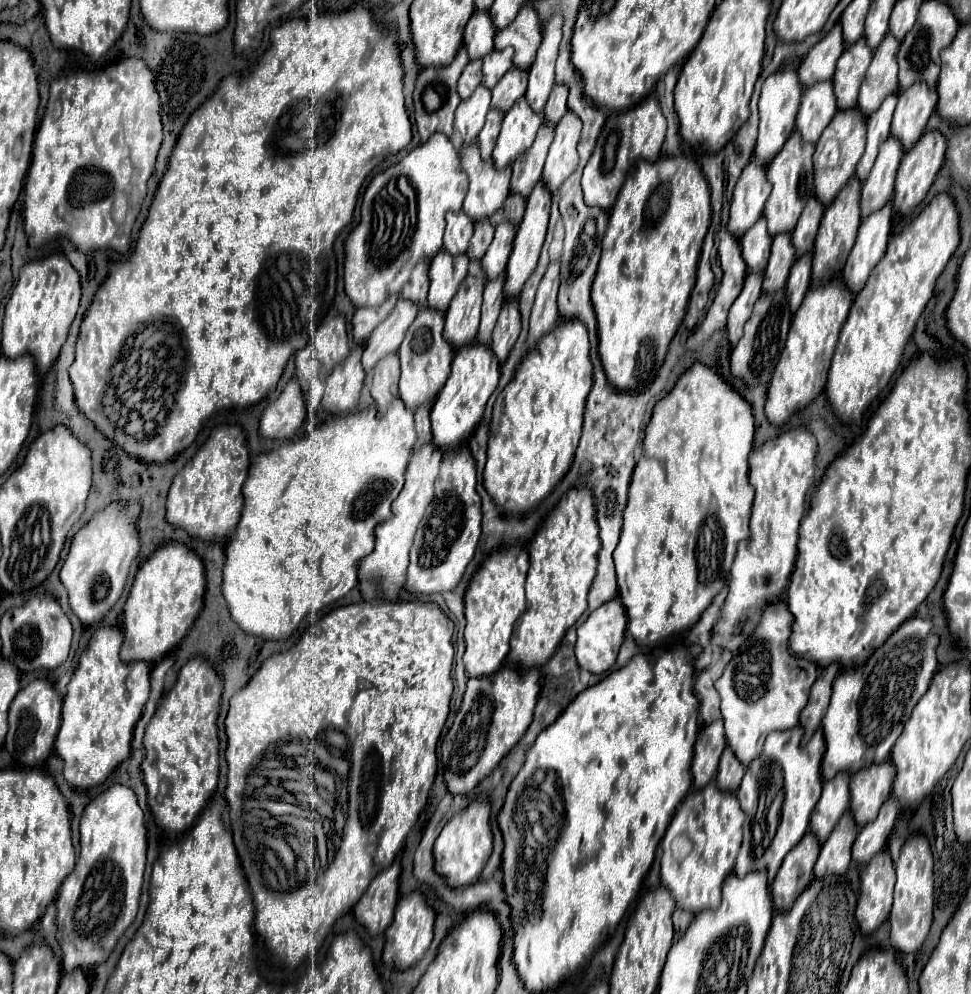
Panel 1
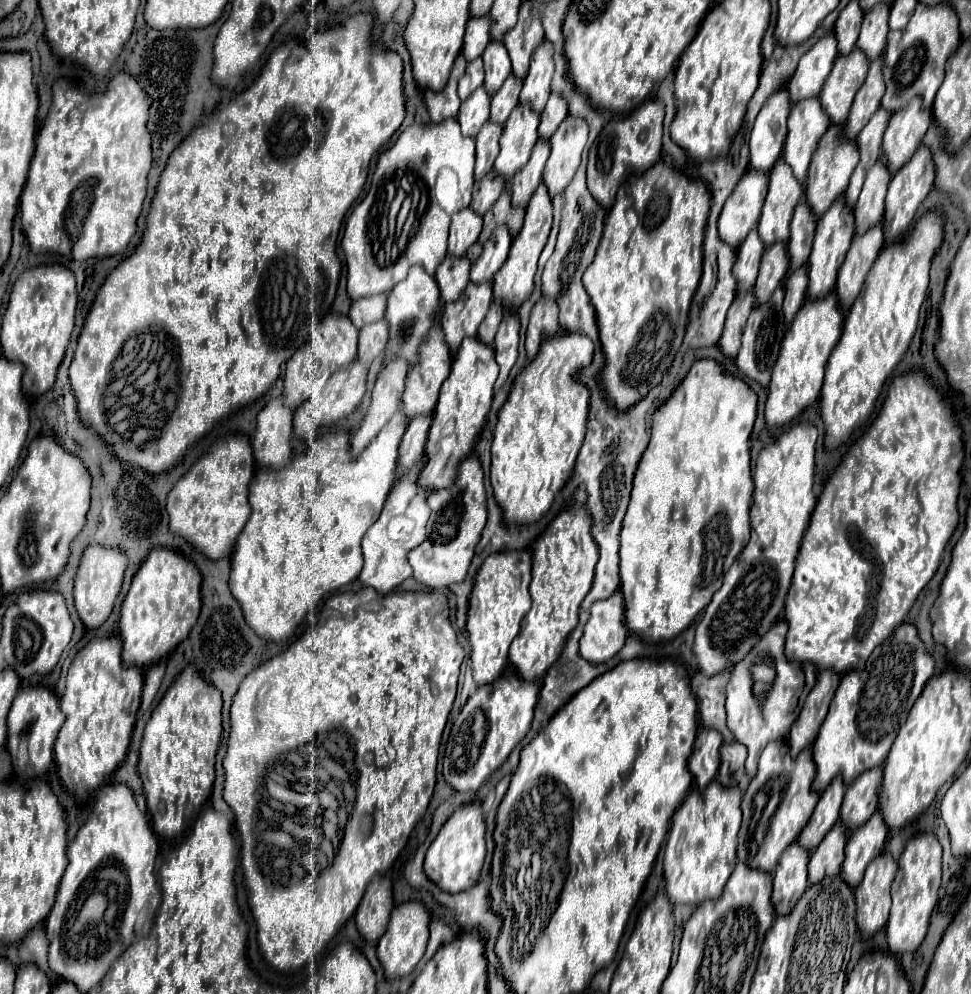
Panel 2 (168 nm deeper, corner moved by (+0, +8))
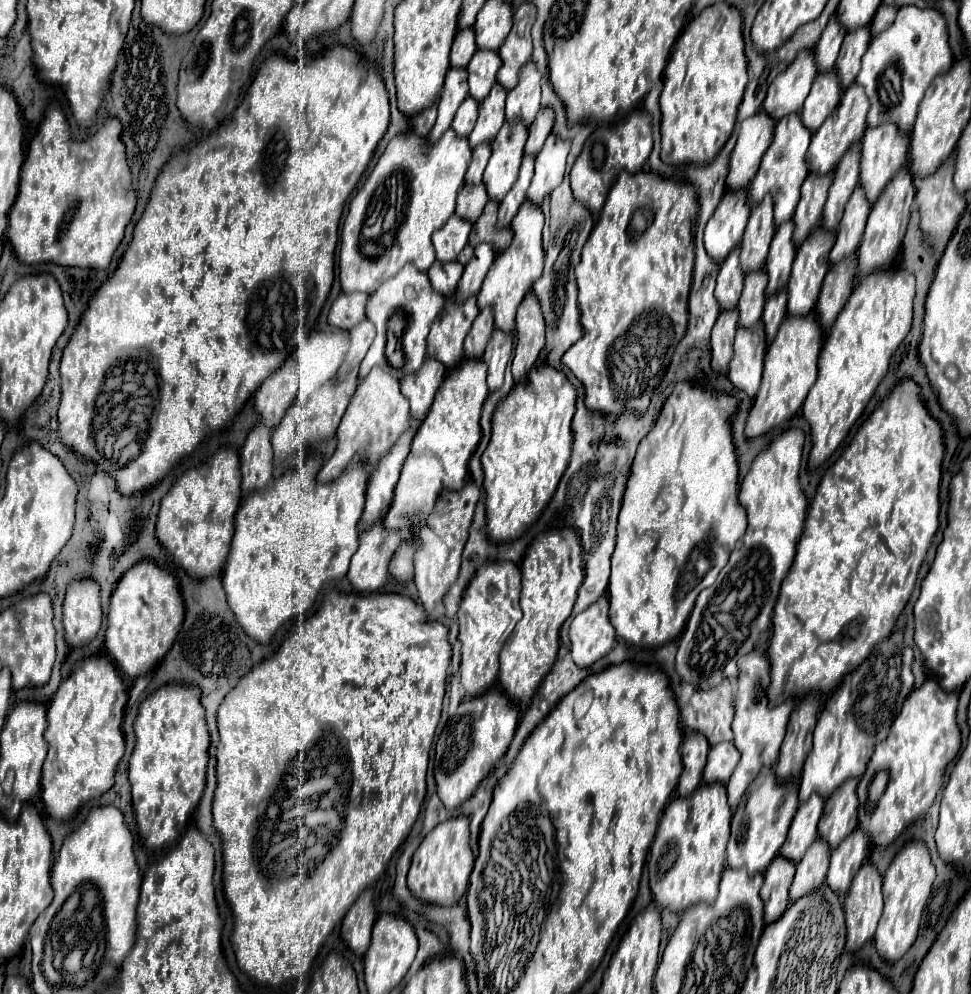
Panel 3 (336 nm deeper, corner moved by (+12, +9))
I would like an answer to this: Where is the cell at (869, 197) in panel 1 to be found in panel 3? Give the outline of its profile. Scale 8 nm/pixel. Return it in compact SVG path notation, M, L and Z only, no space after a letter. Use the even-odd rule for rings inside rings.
M857 186L847 202L843 220L839 224L839 230L837 230L833 250L829 254L831 266L839 264L847 256L853 256L853 252L857 250L857 244L861 242L861 232L865 228L865 220L869 216L869 208L871 206L865 198L865 192L861 190L861 186Z

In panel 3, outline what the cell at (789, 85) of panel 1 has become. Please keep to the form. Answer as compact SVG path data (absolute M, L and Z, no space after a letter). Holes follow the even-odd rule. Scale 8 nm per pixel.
M761 110L749 120L741 122L739 140L731 152L729 162L729 190L747 188L759 170L761 158L767 152L773 138L775 122Z

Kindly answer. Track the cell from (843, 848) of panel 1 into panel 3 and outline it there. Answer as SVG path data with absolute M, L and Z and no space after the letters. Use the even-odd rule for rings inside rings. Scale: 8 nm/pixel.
M817 838L815 844L807 850L803 860L797 864L797 874L791 884L791 900L799 900L805 892L813 892L827 876L829 868L829 846Z

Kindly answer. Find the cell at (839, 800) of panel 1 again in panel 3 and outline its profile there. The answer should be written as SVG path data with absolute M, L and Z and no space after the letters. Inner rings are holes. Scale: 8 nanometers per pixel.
M813 794L807 802L803 802L797 808L789 834L787 834L787 840L779 850L781 856L785 856L787 860L793 860L793 862L799 862L803 858L807 848L813 844L813 840L817 840L817 822L823 814L823 804L825 804L825 800L817 794Z

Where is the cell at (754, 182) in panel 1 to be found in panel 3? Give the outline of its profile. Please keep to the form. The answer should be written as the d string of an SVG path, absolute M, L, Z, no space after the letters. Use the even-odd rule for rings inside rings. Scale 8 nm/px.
M745 190L727 192L705 228L705 248L713 260L721 260L741 242L745 224L749 220L749 206Z

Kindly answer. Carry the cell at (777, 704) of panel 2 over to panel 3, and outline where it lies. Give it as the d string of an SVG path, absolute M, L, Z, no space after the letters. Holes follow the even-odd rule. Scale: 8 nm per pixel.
M759 646L753 654L739 660L739 690L735 696L735 718L733 718L733 734L735 734L735 746L741 752L741 762L735 768L733 776L727 782L727 794L731 810L735 810L747 790L747 786L757 778L757 774L765 766L773 766L779 756L781 742L787 732L789 714L795 708L795 700L787 700L779 706L769 708L769 700L765 696L765 688L769 684L769 662L765 658L763 646Z

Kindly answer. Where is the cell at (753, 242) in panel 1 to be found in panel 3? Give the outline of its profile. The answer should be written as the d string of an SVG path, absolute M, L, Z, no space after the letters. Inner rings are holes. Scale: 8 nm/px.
M735 248L719 266L719 274L717 274L717 288L715 288L715 296L721 304L721 310L731 310L737 306L739 298L741 298L741 290L743 290L743 280L745 274L739 266L739 248Z

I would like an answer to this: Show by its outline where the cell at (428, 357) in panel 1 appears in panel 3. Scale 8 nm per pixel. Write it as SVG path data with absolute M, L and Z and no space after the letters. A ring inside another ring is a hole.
M427 358L417 372L406 374L400 380L401 394L411 402L411 414L417 420L427 416L445 374L447 368L439 360Z

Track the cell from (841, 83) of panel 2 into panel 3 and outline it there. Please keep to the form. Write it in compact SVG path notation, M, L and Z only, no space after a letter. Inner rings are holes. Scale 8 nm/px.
M835 72L819 74L813 82L813 88L805 100L805 106L801 110L803 124L815 132L821 128L825 118L837 108L841 100L841 82Z

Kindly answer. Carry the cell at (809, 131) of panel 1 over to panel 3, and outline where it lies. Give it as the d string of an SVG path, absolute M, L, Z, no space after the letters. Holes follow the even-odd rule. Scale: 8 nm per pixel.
M789 114L785 118L781 118L775 126L773 132L773 140L769 150L763 156L761 168L757 172L757 176L751 180L751 184L747 186L749 192L749 206L759 204L767 194L773 196L775 202L775 228L787 220L793 218L793 212L797 208L797 200L799 200L799 188L805 180L805 176L809 174L809 166L807 166L807 148L811 142L811 132L803 126L799 114Z

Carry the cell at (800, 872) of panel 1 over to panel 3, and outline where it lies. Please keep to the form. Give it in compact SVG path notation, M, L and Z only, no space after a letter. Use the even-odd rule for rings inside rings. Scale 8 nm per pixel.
M783 856L773 858L765 872L765 884L761 888L761 898L765 902L765 922L777 920L781 912L789 906L789 886L795 876L795 864Z

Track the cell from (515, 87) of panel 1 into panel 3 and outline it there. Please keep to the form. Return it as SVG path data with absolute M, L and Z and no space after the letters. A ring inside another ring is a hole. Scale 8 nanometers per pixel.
M495 84L493 90L489 92L489 96L481 102L479 106L479 120L469 136L469 146L475 148L477 144L483 142L491 142L499 128L505 122L505 88L501 84Z

